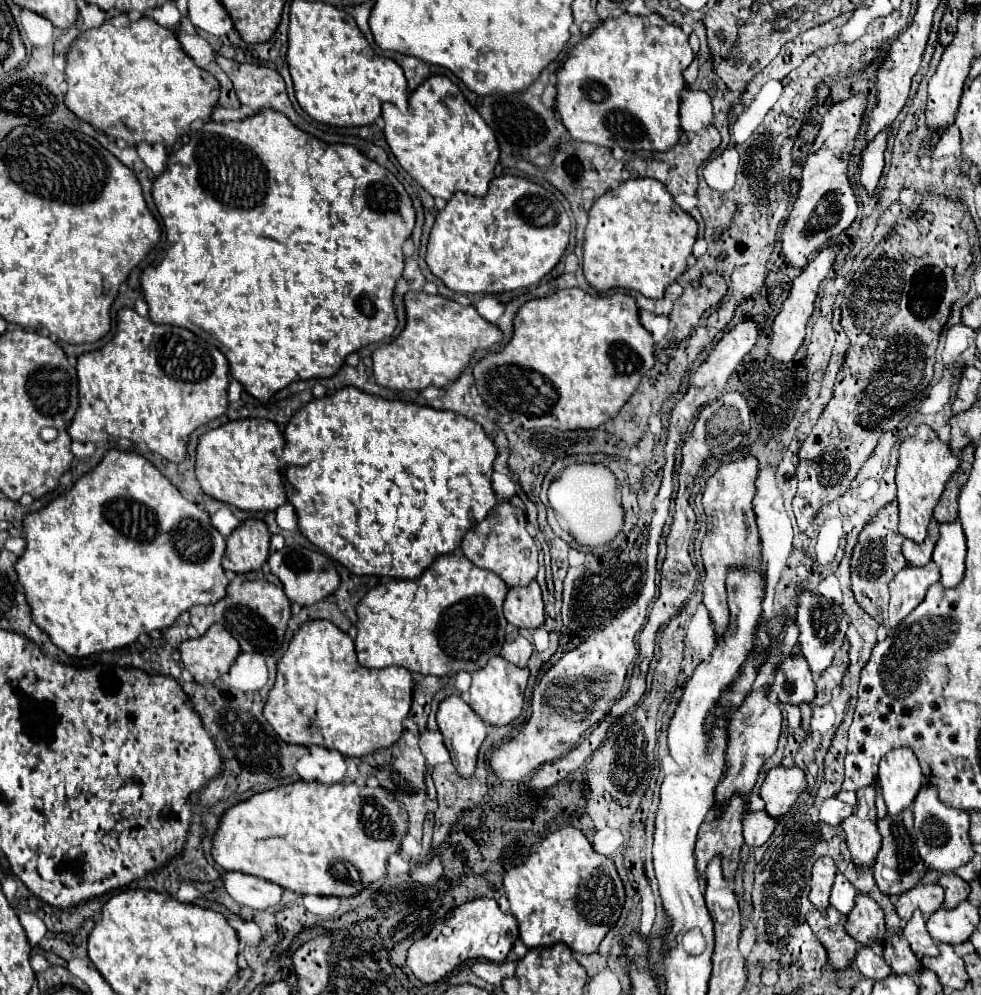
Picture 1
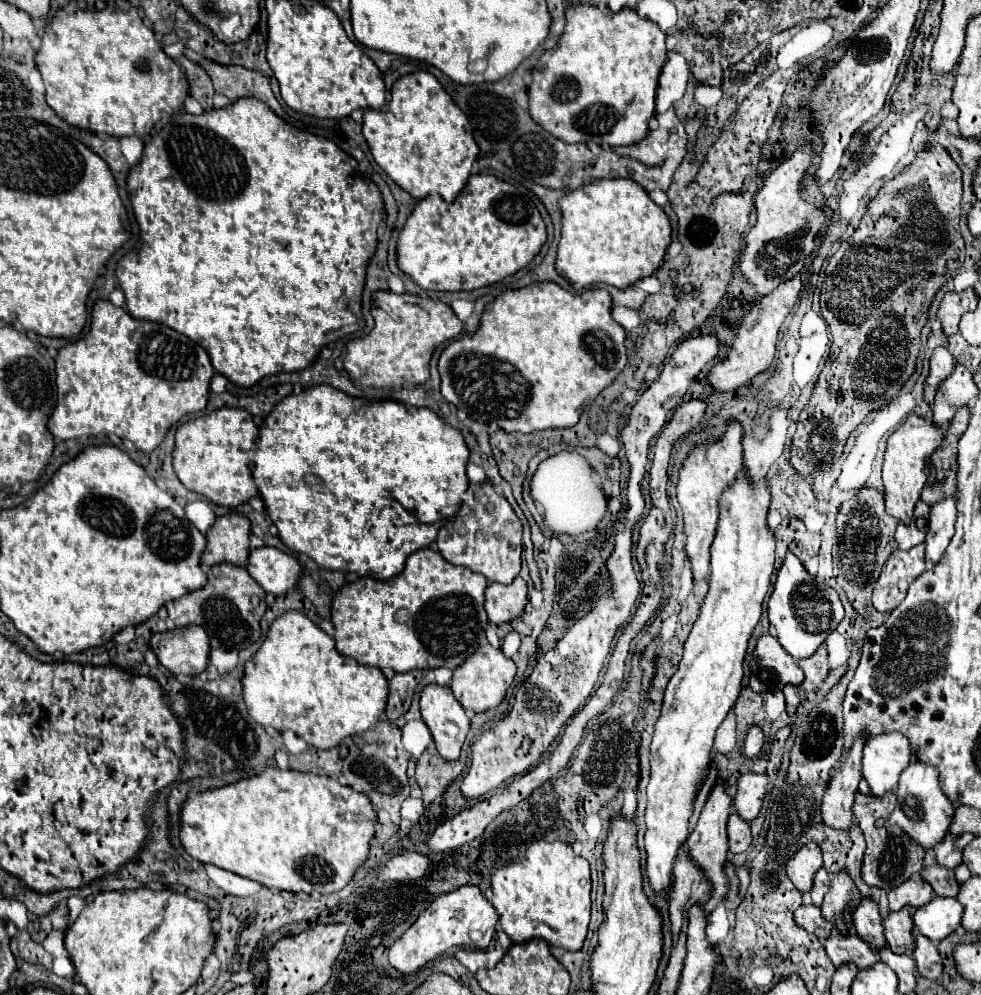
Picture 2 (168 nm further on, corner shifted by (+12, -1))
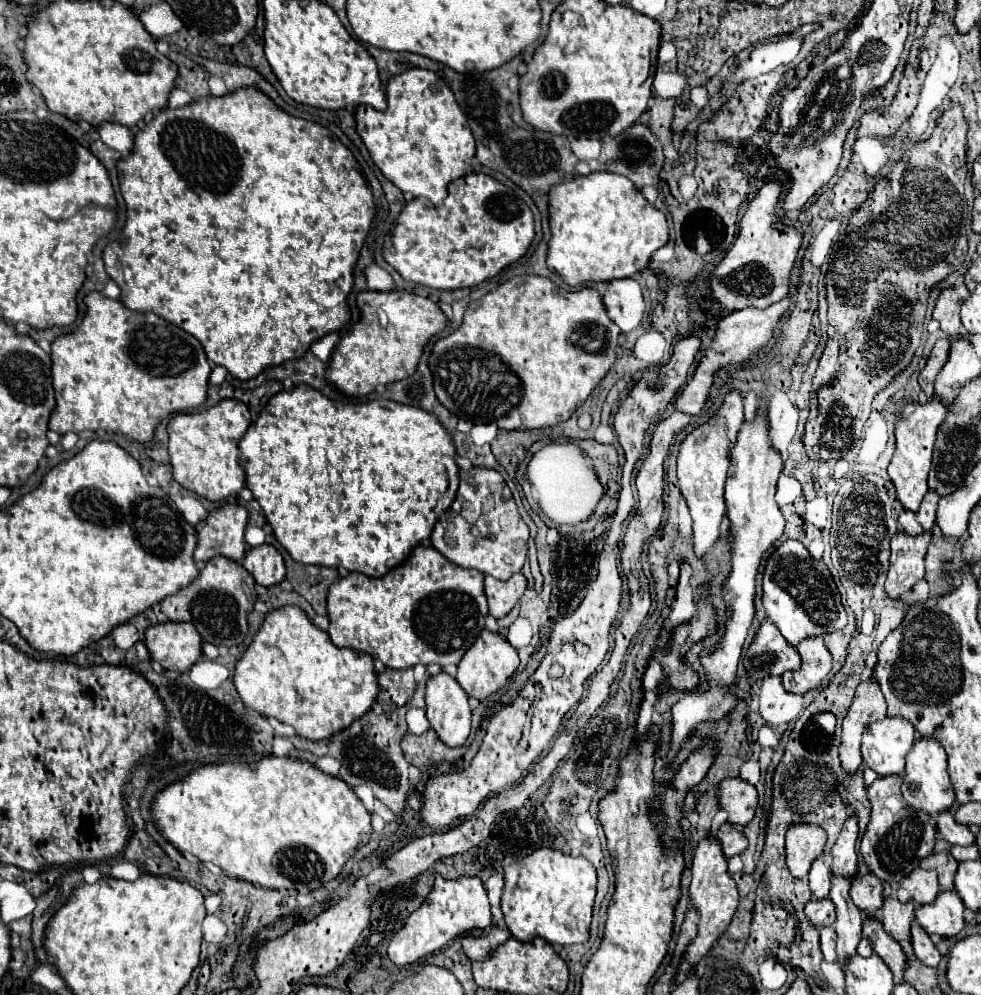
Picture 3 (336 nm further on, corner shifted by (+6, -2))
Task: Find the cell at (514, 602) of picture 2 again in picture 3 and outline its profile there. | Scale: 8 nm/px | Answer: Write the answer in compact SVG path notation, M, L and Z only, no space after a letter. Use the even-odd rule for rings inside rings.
M514 573L506 581L498 581L494 577L484 577L484 593L488 599L490 615L496 619L504 617L524 595L526 591L526 577L522 573Z

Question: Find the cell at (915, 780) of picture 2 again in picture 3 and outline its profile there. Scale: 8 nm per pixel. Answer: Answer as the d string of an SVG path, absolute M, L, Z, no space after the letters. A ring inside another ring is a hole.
M918 737L914 747L906 755L906 771L902 781L902 797L910 807L922 809L926 813L940 813L954 805L954 789L950 785L950 777L946 771L946 753L942 745L932 737Z

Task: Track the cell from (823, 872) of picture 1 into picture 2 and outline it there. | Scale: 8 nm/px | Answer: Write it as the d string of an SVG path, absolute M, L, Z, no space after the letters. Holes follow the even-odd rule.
M808 844L800 848L790 860L788 860L788 878L794 882L794 886L804 894L812 890L812 876L822 868L822 852L816 844Z

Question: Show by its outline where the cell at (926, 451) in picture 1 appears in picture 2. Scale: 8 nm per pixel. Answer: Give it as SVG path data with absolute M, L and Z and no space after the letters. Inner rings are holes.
M910 414L896 432L888 436L884 466L882 466L882 480L884 480L884 496L886 496L886 512L902 524L912 520L912 512L916 502L920 500L920 492L926 484L926 470L932 452L942 444L942 430L924 418Z

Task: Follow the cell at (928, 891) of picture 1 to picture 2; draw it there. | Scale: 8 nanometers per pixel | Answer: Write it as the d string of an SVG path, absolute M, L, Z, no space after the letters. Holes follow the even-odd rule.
M906 880L904 884L900 884L888 892L888 900L890 900L892 912L896 912L904 906L920 908L932 900L932 886L924 880L918 880L918 882Z

